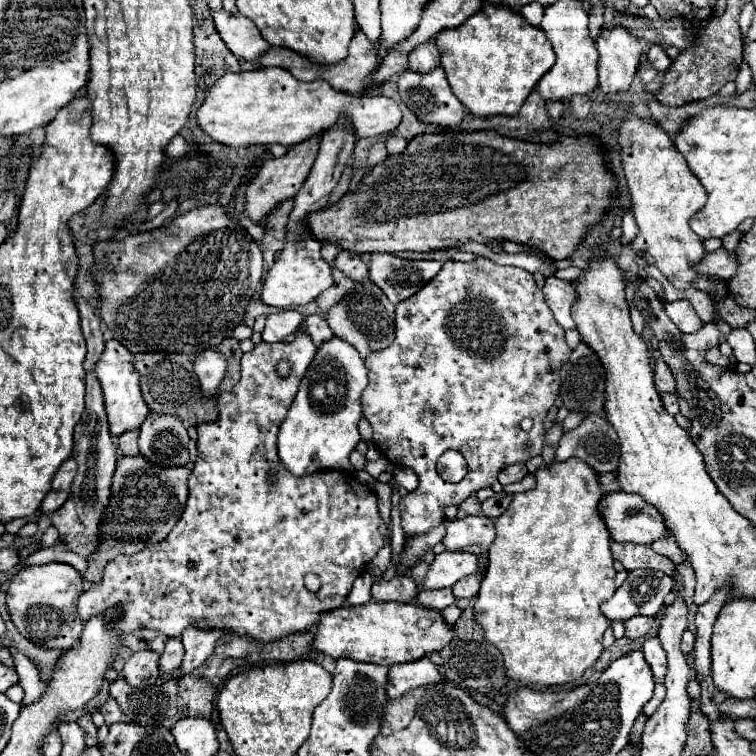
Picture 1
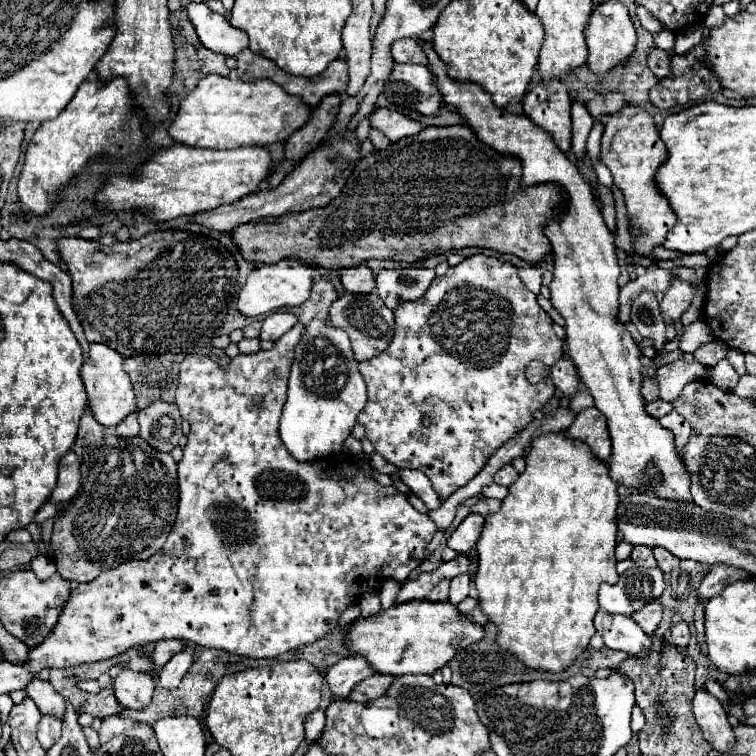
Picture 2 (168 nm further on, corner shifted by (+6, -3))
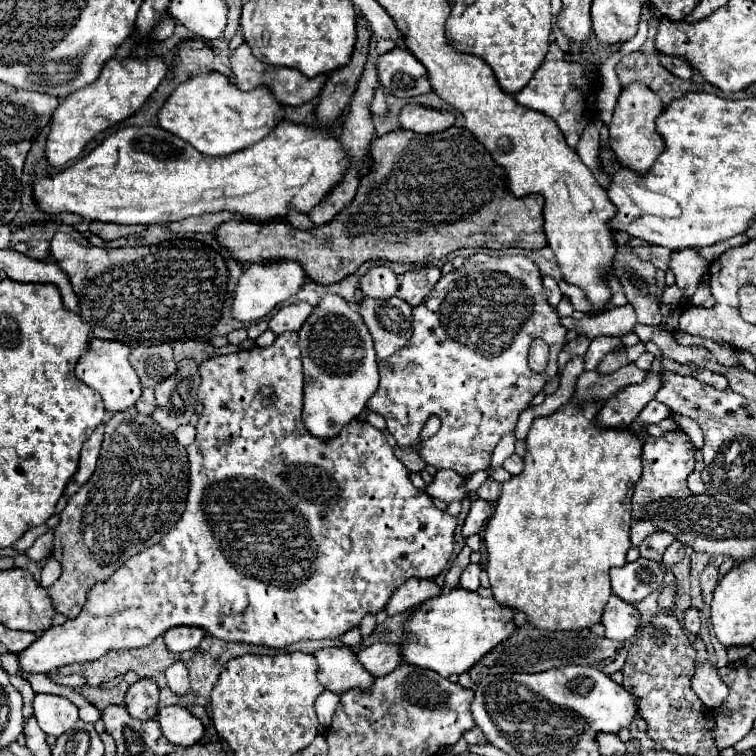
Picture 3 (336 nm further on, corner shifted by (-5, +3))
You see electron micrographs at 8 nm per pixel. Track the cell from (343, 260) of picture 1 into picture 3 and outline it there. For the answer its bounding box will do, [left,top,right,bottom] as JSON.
[360,267,398,299]

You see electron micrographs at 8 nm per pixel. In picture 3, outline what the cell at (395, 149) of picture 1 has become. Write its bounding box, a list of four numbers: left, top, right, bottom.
[372,89,388,117]

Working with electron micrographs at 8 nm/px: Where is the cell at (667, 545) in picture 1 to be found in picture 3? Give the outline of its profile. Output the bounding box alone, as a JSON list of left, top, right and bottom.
[662,541,686,567]

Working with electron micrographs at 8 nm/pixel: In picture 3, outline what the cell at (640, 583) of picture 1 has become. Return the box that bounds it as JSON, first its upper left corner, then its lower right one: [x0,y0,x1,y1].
[610,557,664,605]

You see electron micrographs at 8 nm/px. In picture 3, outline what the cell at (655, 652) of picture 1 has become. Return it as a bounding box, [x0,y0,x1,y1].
[602,595,640,641]

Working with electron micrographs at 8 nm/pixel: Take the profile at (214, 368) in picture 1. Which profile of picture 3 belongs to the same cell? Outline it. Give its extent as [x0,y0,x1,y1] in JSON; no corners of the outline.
[18,333,456,675]

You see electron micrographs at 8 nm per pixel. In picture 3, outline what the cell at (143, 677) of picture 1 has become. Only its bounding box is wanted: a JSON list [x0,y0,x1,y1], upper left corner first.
[126,677,160,719]

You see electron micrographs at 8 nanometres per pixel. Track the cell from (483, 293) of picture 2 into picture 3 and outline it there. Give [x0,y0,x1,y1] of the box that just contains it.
[368,253,566,477]

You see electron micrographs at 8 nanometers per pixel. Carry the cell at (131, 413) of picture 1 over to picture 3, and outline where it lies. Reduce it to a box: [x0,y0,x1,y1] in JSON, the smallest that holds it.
[76,339,142,413]

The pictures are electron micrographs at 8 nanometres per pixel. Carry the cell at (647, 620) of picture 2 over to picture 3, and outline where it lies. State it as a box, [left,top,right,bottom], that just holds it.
[658,585,676,611]

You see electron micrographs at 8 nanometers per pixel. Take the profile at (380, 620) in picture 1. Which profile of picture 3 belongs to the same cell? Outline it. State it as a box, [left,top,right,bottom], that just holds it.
[402,587,516,677]

